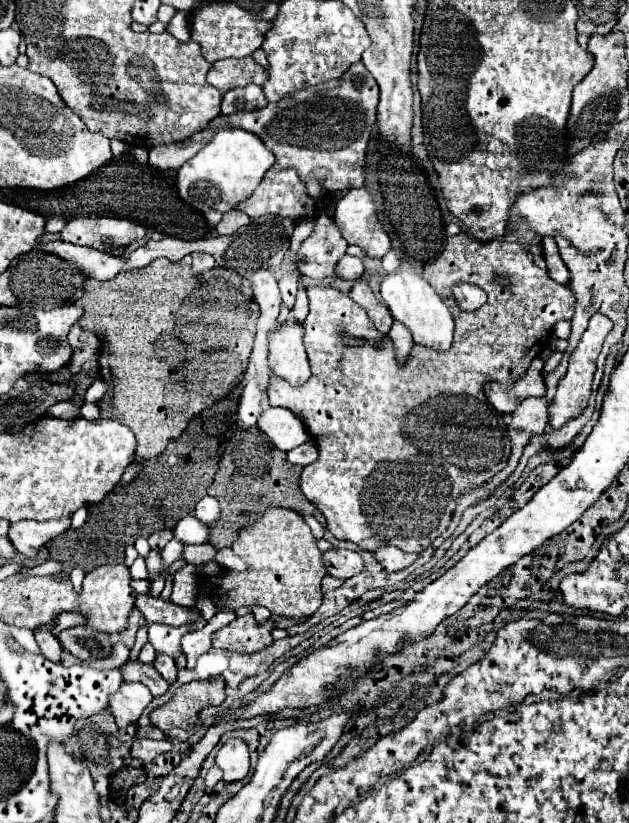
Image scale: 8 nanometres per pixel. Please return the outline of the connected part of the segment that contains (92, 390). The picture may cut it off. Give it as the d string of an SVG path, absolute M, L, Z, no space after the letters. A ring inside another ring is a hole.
M97 376L97 378L93 380L93 384L89 386L89 390L85 392L85 402L99 402L99 400L105 396L105 392L107 392L107 386L105 386L103 378Z

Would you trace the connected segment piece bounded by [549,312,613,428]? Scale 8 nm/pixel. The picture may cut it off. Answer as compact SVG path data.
M601 312L593 314L591 320L589 320L589 326L587 330L583 332L577 348L573 350L571 358L569 358L569 366L567 366L567 374L559 380L557 384L557 394L553 398L553 402L549 404L549 424L553 428L561 428L569 418L577 416L585 406L587 406L587 400L589 400L589 394L591 394L591 382L593 382L593 372L595 372L595 360L601 352L601 346L603 346L603 340L605 336L611 332L613 324L609 318L605 318Z

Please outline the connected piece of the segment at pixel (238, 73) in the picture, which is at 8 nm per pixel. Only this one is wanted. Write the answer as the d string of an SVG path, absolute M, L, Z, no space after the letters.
M251 56L219 60L207 72L207 82L219 88L221 92L227 92L237 86L247 86L247 84L263 86L265 80L269 80L267 70Z

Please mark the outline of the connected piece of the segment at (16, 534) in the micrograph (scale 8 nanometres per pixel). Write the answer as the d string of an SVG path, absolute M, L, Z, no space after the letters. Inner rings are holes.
M71 516L51 522L35 522L35 520L19 520L9 528L9 540L17 548L17 552L25 554L27 558L35 558L39 548L49 540L57 538L65 530L71 528Z

